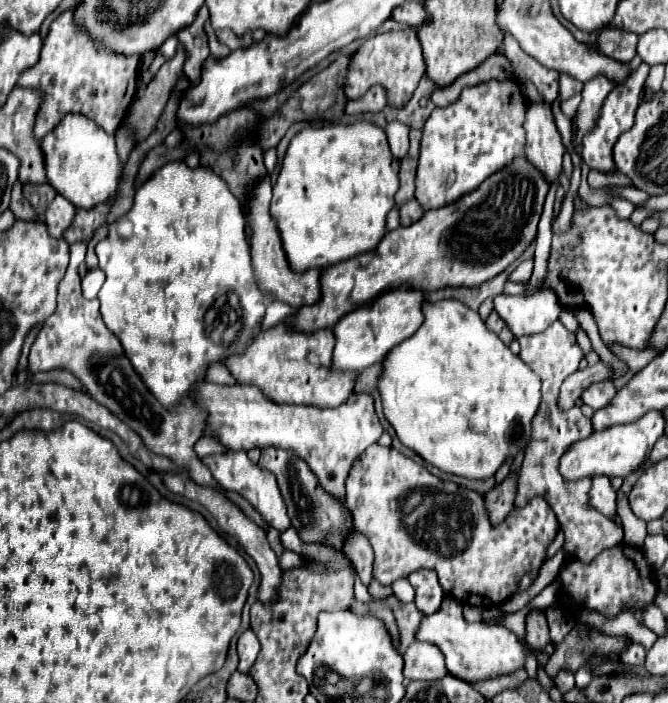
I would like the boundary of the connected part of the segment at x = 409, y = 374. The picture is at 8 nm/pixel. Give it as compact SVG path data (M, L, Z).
M459 301L425 303L423 305L423 315L425 315L425 323L419 327L419 331L415 335L411 335L409 339L405 339L403 343L399 343L397 347L393 347L391 353L383 361L385 371L383 371L381 381L379 381L379 391L381 391L381 399L383 399L385 419L391 423L391 427L395 429L399 441L405 447L415 451L427 463L435 465L439 471L445 471L445 473L451 473L451 475L459 475L459 477L467 477L467 479L489 479L489 477L493 477L497 473L497 469L507 459L515 459L517 453L527 447L527 439L531 439L531 421L533 421L533 417L535 417L535 413L539 409L539 403L541 403L539 377L517 355L513 355L509 351L509 347L495 333L491 333L485 327L485 323L481 321L479 313L469 309L467 305L463 305Z

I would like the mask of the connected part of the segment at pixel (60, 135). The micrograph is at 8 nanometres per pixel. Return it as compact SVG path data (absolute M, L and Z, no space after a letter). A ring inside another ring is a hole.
M67 115L59 127L41 141L47 177L53 189L77 209L93 209L99 203L113 203L123 175L123 163L115 153L115 139L81 115Z

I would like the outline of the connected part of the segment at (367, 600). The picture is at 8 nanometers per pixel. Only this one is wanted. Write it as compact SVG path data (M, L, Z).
M353 566L353 573L355 575L354 595L355 598L364 604L370 604L374 602L374 599L368 593L367 588L361 583L359 576L357 575L356 569Z

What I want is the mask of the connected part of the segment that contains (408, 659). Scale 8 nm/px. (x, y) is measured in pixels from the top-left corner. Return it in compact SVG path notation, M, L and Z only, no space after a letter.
M411 643L409 649L403 653L403 661L403 675L409 681L435 681L447 675L443 655L431 643Z

